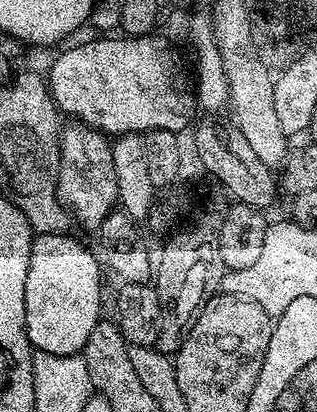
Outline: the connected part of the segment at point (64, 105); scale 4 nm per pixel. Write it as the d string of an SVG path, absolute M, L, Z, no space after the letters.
M99 36L96 42L83 42L80 46L65 51L52 64L49 91L51 101L55 103L60 115L83 122L108 136L142 136L149 130L183 132L187 125L190 127L196 121L197 94L189 74L187 79L187 74L183 71L183 62L179 59L178 52L171 47L172 43L163 36L113 37L115 36Z

